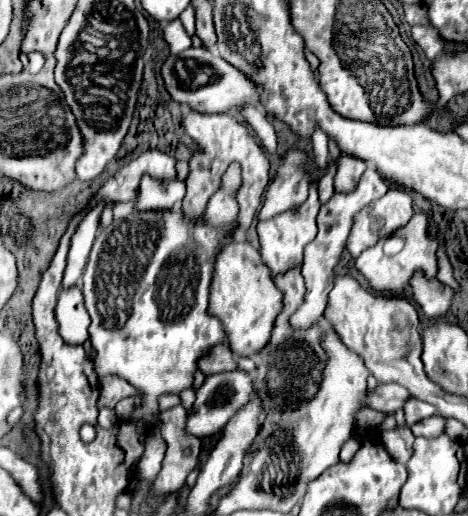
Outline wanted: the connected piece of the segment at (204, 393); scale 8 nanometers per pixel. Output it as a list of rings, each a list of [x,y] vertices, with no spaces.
[[[242,370],[206,376],[204,386],[200,390],[196,390],[196,402],[188,414],[188,430],[200,438],[220,432],[224,428],[224,424],[248,402],[252,390],[254,390],[252,376],[248,372],[242,372]]]

